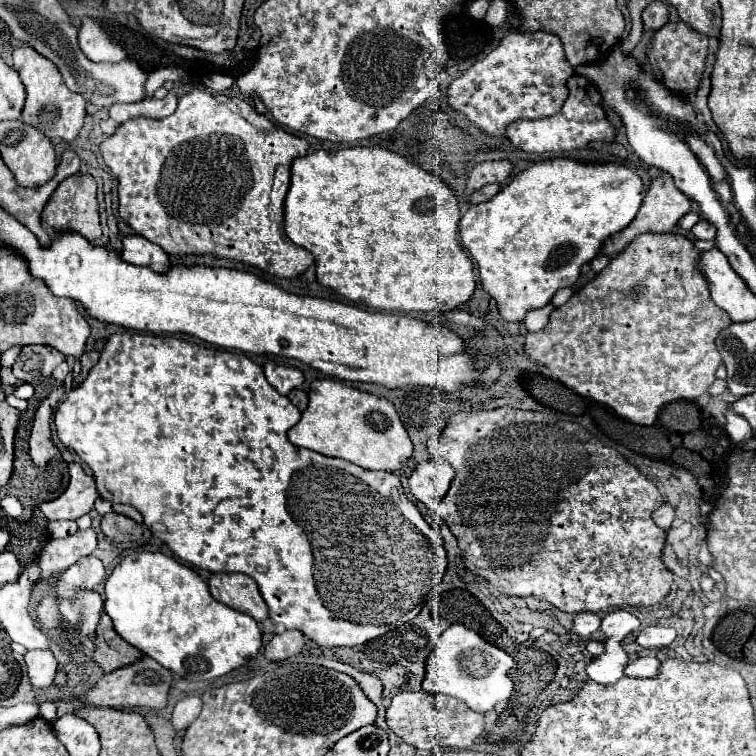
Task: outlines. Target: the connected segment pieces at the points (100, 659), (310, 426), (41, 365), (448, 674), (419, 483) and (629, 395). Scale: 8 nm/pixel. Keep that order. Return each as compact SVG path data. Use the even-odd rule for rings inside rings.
M102 613L98 629L96 629L96 653L94 653L94 661L102 667L102 671L110 673L114 669L128 667L128 665L132 665L132 661L136 663L142 657L144 657L142 651L138 651L136 647L126 643L114 631L110 617L106 613Z
M318 379L310 385L310 403L300 421L288 431L288 439L328 457L340 457L366 469L400 471L410 455L412 441L394 405L388 399L354 389L336 379Z
M28 345L22 355L16 359L12 371L22 383L32 383L38 377L48 377L60 363L66 361L66 355L48 345Z
M464 625L448 627L438 639L436 647L426 659L426 677L422 681L422 689L436 695L444 693L464 701L476 713L500 711L514 697L514 681L510 671L516 667L516 659L490 645L478 633Z
M428 459L416 465L408 483L412 495L432 509L446 495L452 479L454 469L444 459Z
M646 233L636 237L606 269L574 293L568 303L554 309L546 329L528 333L526 355L546 365L554 379L578 395L614 409L620 417L636 425L652 425L666 403L678 399L692 401L704 395L716 379L714 373L722 361L714 341L720 329L732 321L710 299L708 281L696 269L698 259L700 251L692 239L680 233Z

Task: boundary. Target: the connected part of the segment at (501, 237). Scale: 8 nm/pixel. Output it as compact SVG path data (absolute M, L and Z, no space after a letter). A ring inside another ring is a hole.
M552 159L552 161L542 161L542 163L534 163L530 165L526 171L518 173L498 195L494 195L490 201L484 201L480 205L470 205L466 209L466 213L460 219L460 243L463 247L468 249L470 257L476 259L476 263L480 265L480 281L482 281L482 287L484 291L498 303L498 311L502 315L502 319L510 321L510 323L522 323L524 321L524 315L532 309L540 309L544 305L548 305L554 297L554 293L560 289L560 287L572 287L580 275L580 267L588 261L592 261L600 249L602 249L602 243L622 231L624 227L630 225L630 221L636 217L638 209L642 205L642 181L640 177L624 167L624 165L618 165L618 163L578 163L578 161L570 161L570 159Z

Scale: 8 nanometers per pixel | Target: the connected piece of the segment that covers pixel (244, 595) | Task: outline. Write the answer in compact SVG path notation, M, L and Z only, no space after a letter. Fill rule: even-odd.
M214 573L208 585L216 601L232 609L238 609L242 613L248 613L256 621L268 619L268 607L252 577L236 575L236 573Z

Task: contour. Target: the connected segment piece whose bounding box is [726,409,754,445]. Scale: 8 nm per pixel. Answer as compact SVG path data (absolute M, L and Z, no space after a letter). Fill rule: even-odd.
M730 409L726 411L726 419L728 419L728 423L726 423L726 429L728 429L728 435L730 435L730 439L734 441L734 443L744 443L744 441L748 441L754 433L752 433L752 429L750 429L750 425L742 419L742 417L736 417L736 413L732 413Z

